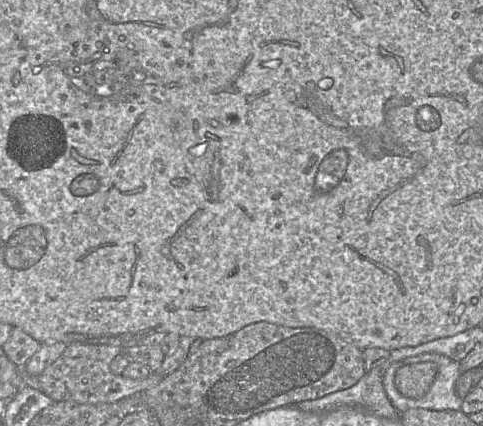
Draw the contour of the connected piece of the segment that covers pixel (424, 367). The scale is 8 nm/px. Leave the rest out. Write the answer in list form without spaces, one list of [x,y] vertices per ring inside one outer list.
[[[433,362],[405,364],[395,371],[395,388],[403,397],[418,399],[429,390],[437,372]]]

